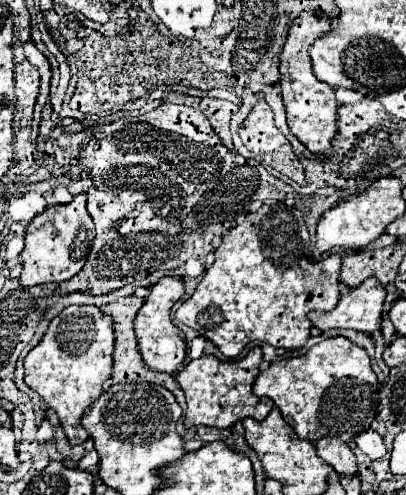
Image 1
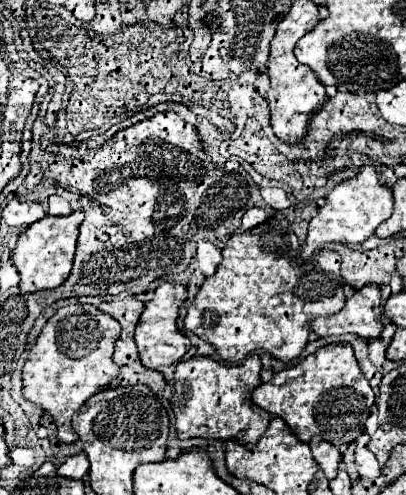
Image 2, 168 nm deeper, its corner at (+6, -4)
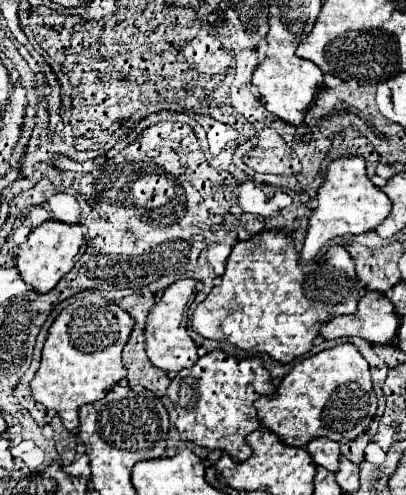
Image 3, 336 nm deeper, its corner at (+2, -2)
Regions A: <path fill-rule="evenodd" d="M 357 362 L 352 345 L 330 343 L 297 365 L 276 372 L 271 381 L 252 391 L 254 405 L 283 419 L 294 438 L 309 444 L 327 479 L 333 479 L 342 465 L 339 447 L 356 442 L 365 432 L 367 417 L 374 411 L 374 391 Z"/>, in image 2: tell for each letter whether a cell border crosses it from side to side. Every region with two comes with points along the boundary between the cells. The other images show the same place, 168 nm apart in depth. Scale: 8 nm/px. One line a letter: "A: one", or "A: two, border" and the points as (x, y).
A: two, border (307, 443), (315, 435), (323, 440), (332, 442), (338, 448)

